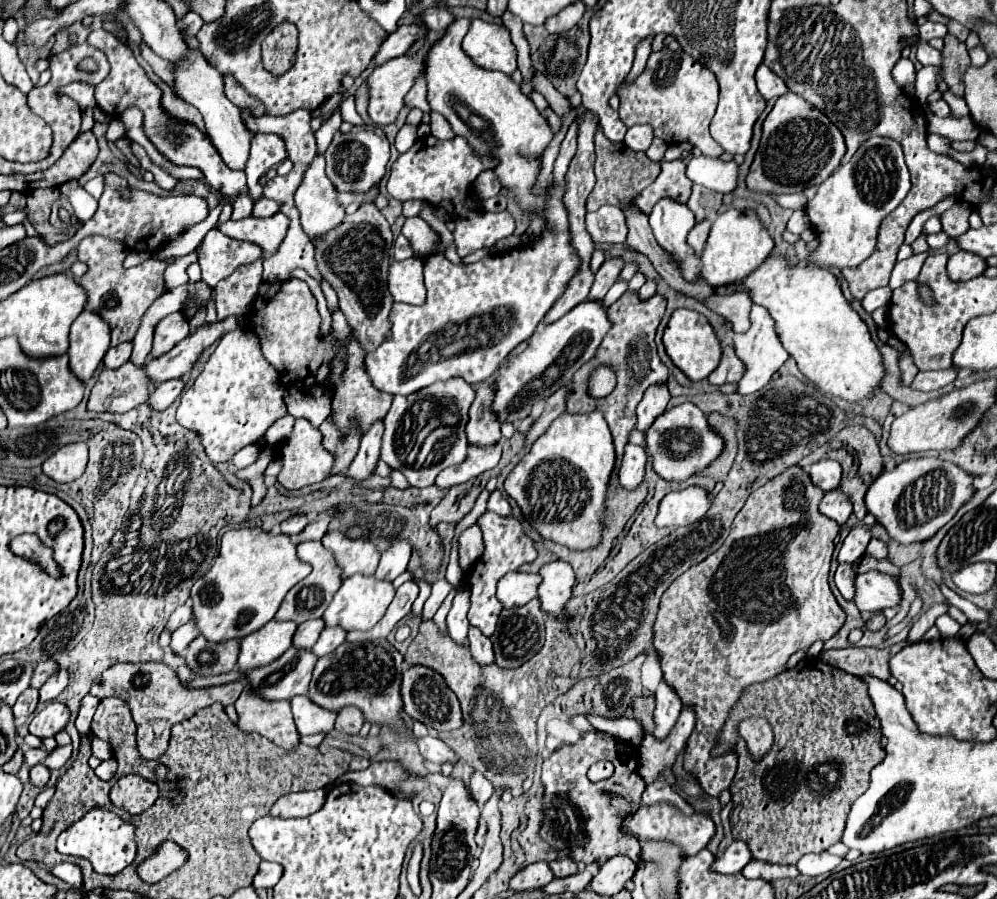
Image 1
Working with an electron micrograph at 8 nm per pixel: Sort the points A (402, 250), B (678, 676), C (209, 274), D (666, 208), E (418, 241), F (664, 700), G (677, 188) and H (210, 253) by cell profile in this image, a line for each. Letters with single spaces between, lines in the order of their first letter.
A
B
C H
D
E
F
G

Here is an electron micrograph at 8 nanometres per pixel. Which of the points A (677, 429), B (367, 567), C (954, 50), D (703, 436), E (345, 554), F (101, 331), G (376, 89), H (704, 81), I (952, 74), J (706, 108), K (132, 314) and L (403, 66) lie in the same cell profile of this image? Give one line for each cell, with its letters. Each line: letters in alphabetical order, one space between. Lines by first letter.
A D
B E
C I
F
G L
H J
K

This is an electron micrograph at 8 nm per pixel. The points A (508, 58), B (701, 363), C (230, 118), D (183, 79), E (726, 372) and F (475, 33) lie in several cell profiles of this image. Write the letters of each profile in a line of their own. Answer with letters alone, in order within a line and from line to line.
A F
B
C D
E

